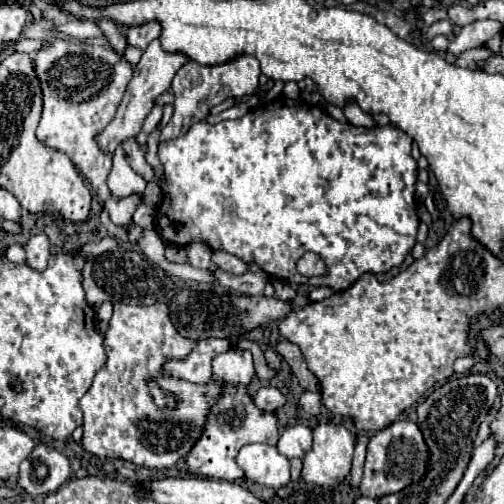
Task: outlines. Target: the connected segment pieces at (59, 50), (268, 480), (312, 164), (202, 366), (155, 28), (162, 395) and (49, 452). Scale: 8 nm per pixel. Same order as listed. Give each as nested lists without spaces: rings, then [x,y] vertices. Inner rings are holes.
[[[54,40],[44,46],[44,50],[36,52],[34,62],[36,74],[44,86],[44,110],[36,136],[44,144],[70,156],[80,174],[104,200],[104,208],[110,214],[110,220],[116,226],[128,230],[132,226],[132,214],[142,200],[138,196],[128,196],[126,200],[114,200],[110,196],[106,178],[112,168],[112,156],[104,154],[96,146],[94,136],[114,118],[126,84],[132,78],[132,66],[108,46],[90,46],[80,42],[74,44],[66,40]]]
[[[268,444],[242,446],[236,462],[244,470],[248,480],[258,482],[262,486],[282,488],[290,482],[288,458],[278,454],[274,446]]]
[[[280,96],[280,100],[276,100],[274,104],[260,106],[254,112],[248,112],[244,118],[222,120],[218,124],[196,122],[190,126],[190,130],[184,136],[180,136],[176,140],[158,142],[158,158],[160,158],[160,164],[164,170],[162,176],[156,176],[154,168],[146,162],[146,144],[140,146],[136,142],[136,138],[128,138],[122,142],[122,148],[124,148],[124,156],[126,156],[128,164],[132,166],[132,170],[136,174],[140,174],[146,182],[156,182],[162,188],[162,204],[158,206],[158,214],[156,214],[156,232],[164,244],[186,248],[192,242],[204,242],[214,252],[224,250],[224,252],[238,256],[246,264],[256,262],[262,268],[262,272],[266,272],[268,276],[274,276],[274,278],[282,278],[282,280],[292,280],[294,276],[298,276],[298,272],[296,272],[298,258],[302,258],[306,252],[314,252],[326,262],[328,274],[324,278],[314,280],[310,286],[328,286],[336,292],[350,288],[366,272],[386,274],[394,266],[400,266],[416,244],[416,232],[418,232],[420,220],[418,220],[416,206],[414,206],[416,162],[410,156],[412,140],[402,130],[398,130],[390,124],[384,128],[374,128],[374,130],[358,128],[352,124],[340,124],[338,120],[334,120],[332,116],[328,116],[326,112],[322,112],[316,106],[306,106],[298,100],[290,100],[286,96]]]
[[[218,338],[196,342],[196,350],[186,360],[164,364],[164,372],[188,382],[198,382],[198,384],[208,382],[208,378],[212,376],[212,368],[210,368],[212,358],[220,352],[226,352],[228,348],[230,348],[230,342],[218,340]]]
[[[150,22],[148,26],[138,26],[138,28],[132,28],[128,30],[126,38],[128,38],[128,46],[136,46],[140,50],[146,50],[146,46],[158,38],[160,34],[160,24],[158,22]]]
[[[152,382],[152,386],[150,386],[150,392],[152,392],[152,396],[154,396],[154,402],[158,404],[158,406],[174,406],[176,402],[174,402],[174,398],[170,396],[170,394],[166,394],[166,392],[162,392],[154,382]]]
[[[38,444],[20,464],[18,484],[34,498],[56,492],[70,478],[70,462],[58,450]]]

